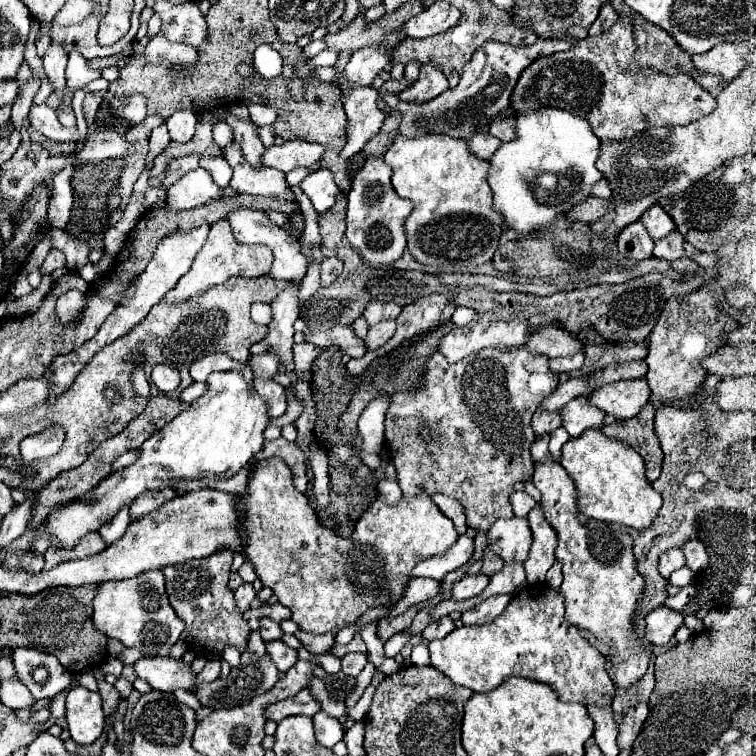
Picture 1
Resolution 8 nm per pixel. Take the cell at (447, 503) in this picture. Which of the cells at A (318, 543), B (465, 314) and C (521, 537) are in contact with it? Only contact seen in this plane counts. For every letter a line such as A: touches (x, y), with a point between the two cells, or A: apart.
A: touches (444, 515)
B: apart
C: apart

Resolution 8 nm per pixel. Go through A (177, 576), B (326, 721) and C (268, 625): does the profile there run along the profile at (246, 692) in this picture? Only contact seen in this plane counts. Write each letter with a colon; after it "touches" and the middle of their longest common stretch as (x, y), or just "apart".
A: touches (246, 642)
B: apart
C: touches (261, 636)

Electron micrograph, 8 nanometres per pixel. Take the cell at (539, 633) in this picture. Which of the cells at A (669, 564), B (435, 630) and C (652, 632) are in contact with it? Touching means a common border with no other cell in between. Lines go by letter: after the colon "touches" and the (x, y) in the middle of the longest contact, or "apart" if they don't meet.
A: apart
B: touches (445, 636)
C: apart

